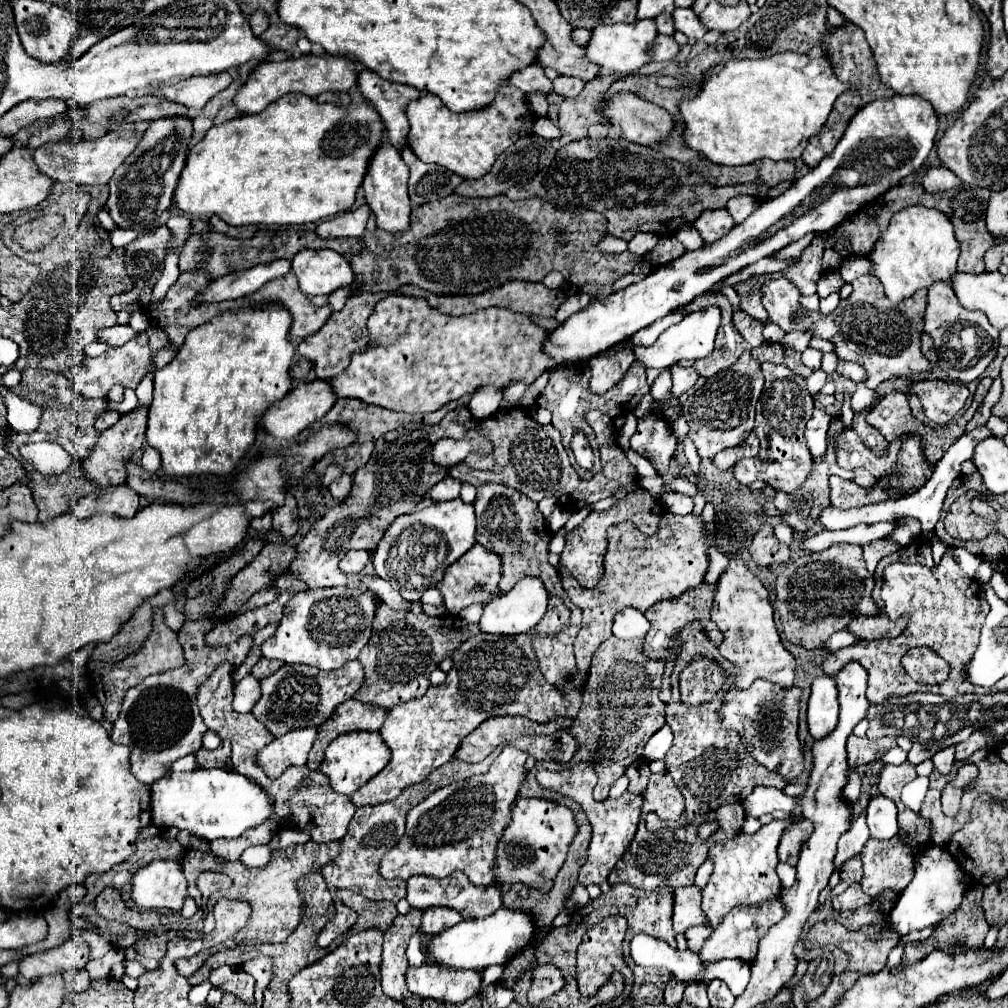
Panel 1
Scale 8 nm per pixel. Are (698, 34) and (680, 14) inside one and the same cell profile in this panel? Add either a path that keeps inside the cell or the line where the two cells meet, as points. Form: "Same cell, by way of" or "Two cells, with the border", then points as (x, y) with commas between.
Same cell, by way of (686, 25)

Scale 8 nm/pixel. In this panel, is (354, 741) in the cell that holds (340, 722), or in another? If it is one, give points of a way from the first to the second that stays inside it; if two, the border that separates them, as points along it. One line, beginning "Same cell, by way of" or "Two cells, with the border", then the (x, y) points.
Two cells, with the border (319, 771), (326, 748), (338, 736), (348, 732), (379, 731)

